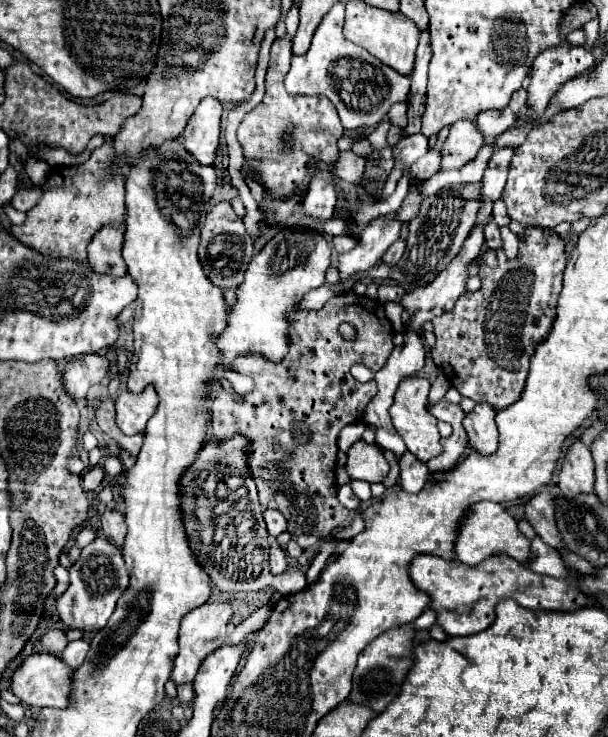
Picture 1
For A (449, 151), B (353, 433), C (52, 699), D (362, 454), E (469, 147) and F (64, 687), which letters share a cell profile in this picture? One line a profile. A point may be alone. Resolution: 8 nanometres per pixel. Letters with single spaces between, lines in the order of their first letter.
A E
B
C F
D

